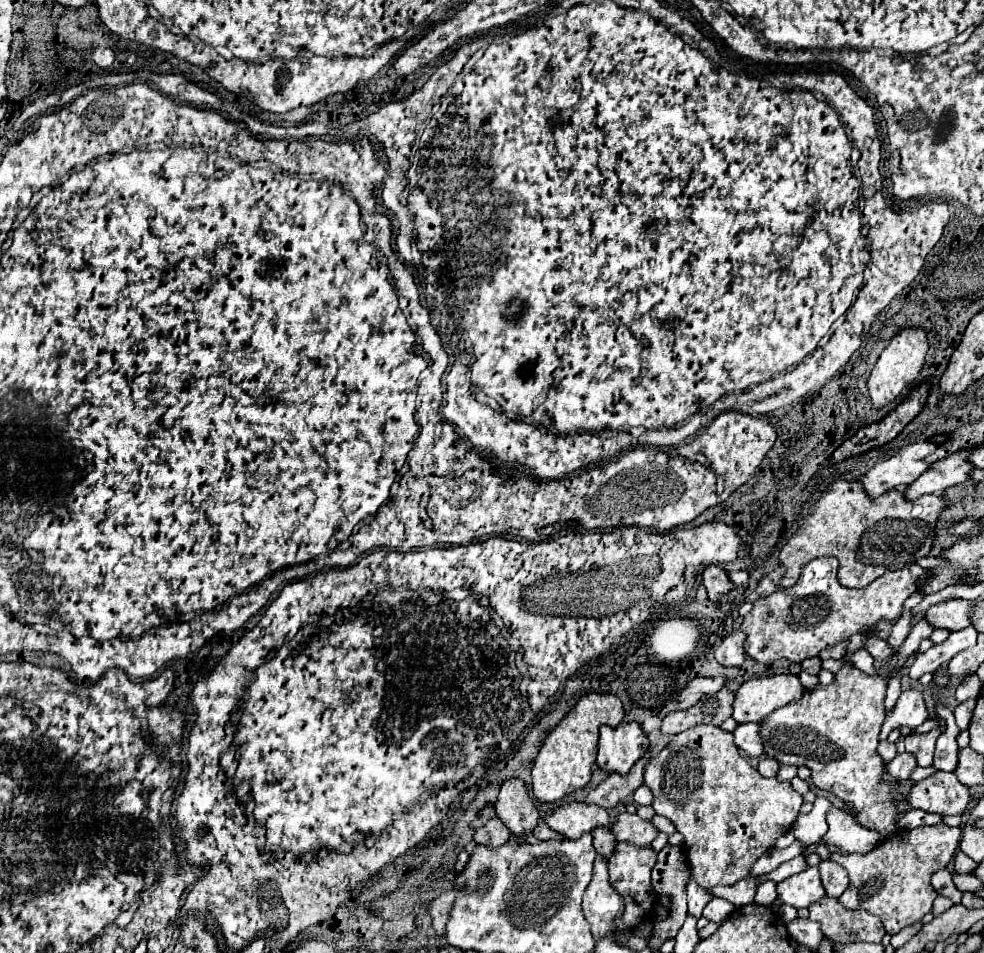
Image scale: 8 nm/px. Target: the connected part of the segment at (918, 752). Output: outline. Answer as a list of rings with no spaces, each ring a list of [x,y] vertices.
[[[935,728],[927,734],[907,734],[905,736],[905,748],[907,752],[913,752],[917,756],[919,766],[931,766],[933,764],[933,752],[935,752],[935,740],[939,738],[941,728]]]

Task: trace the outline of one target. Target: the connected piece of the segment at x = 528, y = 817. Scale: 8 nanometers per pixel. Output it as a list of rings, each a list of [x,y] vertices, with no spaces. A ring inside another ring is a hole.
[[[507,780],[501,786],[499,800],[495,804],[499,820],[509,828],[513,836],[527,836],[539,824],[539,814],[533,800],[527,794],[523,780]]]

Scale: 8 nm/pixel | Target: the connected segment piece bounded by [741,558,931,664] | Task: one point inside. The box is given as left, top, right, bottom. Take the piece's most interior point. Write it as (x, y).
(816, 612)

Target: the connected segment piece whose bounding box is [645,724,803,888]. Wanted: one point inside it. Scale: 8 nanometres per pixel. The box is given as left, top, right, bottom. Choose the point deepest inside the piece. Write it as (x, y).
(730, 815)

